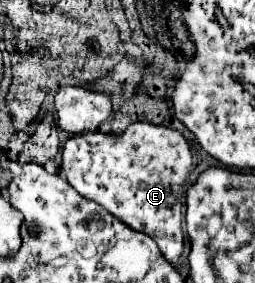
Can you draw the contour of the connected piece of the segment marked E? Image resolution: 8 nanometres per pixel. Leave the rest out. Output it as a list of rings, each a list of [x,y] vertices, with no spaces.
[[[136,121],[122,135],[104,135],[100,131],[76,135],[68,139],[62,147],[62,171],[68,183],[84,199],[102,205],[106,211],[110,211],[116,219],[126,223],[130,229],[150,235],[170,263],[176,263],[180,259],[182,239],[184,239],[180,197],[182,197],[182,185],[186,181],[186,175],[192,171],[190,147],[180,131],[164,125],[154,125],[148,121]]]

